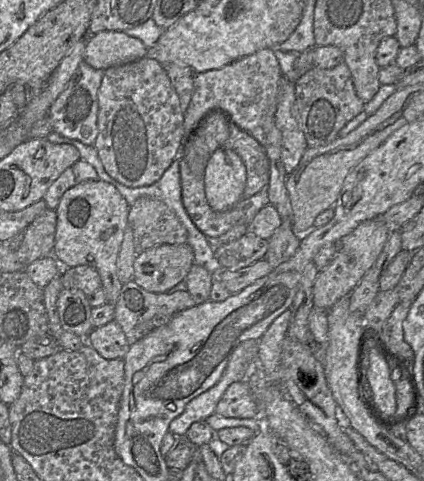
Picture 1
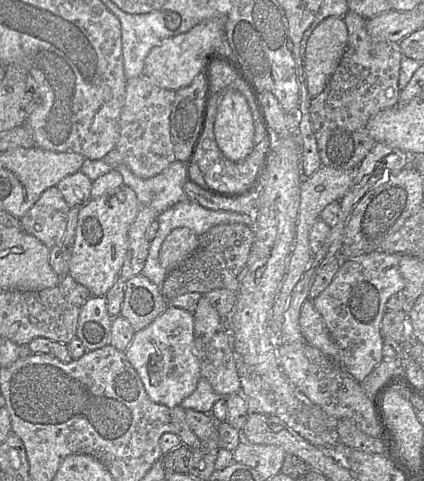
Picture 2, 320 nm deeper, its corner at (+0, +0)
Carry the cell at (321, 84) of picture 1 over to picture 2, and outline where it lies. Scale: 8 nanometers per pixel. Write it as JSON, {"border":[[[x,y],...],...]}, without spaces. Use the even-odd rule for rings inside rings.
{"border":[[[348,11],[343,19],[348,31],[346,49],[324,90],[311,98],[309,116],[322,165],[354,172],[376,143],[366,129],[368,120],[379,111],[398,105],[401,91],[398,80],[403,54],[399,42],[380,41],[371,37],[366,28],[367,20],[360,15]]]}

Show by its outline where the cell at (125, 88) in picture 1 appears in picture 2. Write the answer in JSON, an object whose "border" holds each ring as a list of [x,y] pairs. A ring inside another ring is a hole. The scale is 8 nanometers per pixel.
{"border":[[[144,75],[127,80],[115,149],[122,155],[122,163],[139,178],[154,177],[176,160],[170,131],[175,97],[176,91],[161,88]]]}

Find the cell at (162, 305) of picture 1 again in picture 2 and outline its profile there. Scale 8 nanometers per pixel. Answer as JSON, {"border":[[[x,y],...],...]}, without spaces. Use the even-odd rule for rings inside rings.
{"border":[[[143,274],[126,281],[120,315],[137,332],[150,325],[168,306],[160,288]]]}

